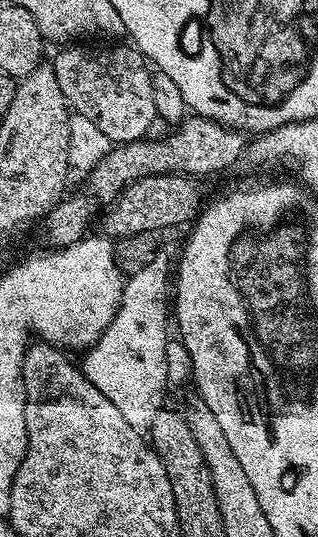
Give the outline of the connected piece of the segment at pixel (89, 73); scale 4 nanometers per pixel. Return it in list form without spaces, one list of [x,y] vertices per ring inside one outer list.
[[[70,44],[66,47],[63,47],[55,60],[52,60],[52,67],[55,72],[55,79],[58,80],[58,86],[62,89],[62,94],[66,101],[68,102],[69,107],[82,116],[90,119],[94,122],[94,125],[101,130],[103,134],[106,135],[106,138],[110,140],[113,145],[124,145],[128,142],[141,141],[147,134],[145,134],[154,124],[154,120],[157,121],[157,109],[154,103],[154,92],[153,92],[153,82],[152,74],[149,70],[149,67],[146,65],[146,59],[140,51],[128,44],[125,46],[114,46],[118,44],[110,44],[108,48],[100,48],[93,52],[92,49],[84,47],[84,44]]]

